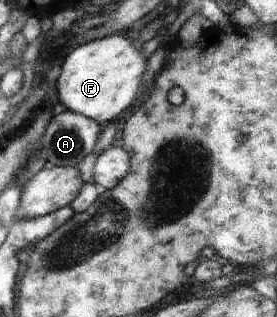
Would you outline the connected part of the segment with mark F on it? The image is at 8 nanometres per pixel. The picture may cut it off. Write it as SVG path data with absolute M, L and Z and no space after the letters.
M109 35L77 45L64 56L56 80L57 100L67 110L105 126L131 108L141 84L145 63L139 56L140 43L123 35Z

